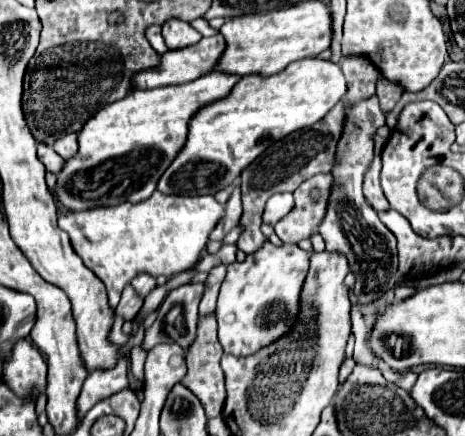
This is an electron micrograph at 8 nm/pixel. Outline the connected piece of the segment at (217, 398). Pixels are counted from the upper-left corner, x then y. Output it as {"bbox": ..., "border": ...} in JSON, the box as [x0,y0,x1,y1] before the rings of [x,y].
{"bbox":[181,315,225,417],"border":[[[215,315],[201,317],[199,325],[197,325],[197,339],[193,341],[193,345],[187,351],[187,375],[181,383],[199,397],[199,401],[203,403],[203,407],[207,411],[207,417],[219,417],[223,403],[225,403],[225,375],[219,367],[221,355],[223,355],[223,349],[221,349],[221,343],[217,341]]]}

